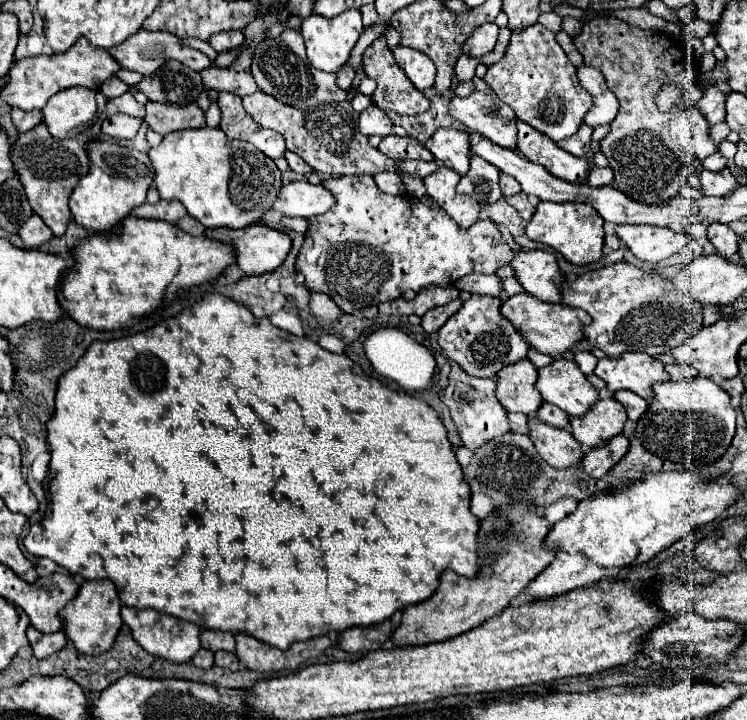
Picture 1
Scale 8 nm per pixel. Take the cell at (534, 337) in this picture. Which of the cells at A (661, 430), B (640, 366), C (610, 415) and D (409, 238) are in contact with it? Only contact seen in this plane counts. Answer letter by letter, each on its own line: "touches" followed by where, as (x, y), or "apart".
A: apart
B: apart
C: apart
D: apart

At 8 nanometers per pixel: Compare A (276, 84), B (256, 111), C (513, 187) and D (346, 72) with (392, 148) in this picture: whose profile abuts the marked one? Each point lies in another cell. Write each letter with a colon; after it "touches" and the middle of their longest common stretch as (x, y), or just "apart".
A: apart
B: touches (386, 154)
C: apart
D: apart

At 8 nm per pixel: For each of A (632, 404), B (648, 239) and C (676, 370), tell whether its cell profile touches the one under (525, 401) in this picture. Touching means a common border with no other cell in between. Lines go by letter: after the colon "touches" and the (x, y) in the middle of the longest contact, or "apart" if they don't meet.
A: apart
B: apart
C: apart

